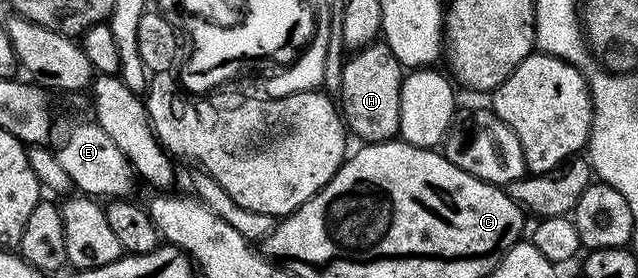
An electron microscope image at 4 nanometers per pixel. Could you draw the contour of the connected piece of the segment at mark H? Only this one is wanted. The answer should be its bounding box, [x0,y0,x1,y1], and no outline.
[339,42,403,143]

